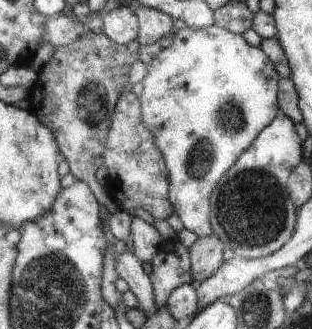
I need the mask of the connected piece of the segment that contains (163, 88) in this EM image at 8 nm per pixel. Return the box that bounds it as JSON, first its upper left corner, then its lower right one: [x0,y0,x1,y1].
[140,25,279,236]

